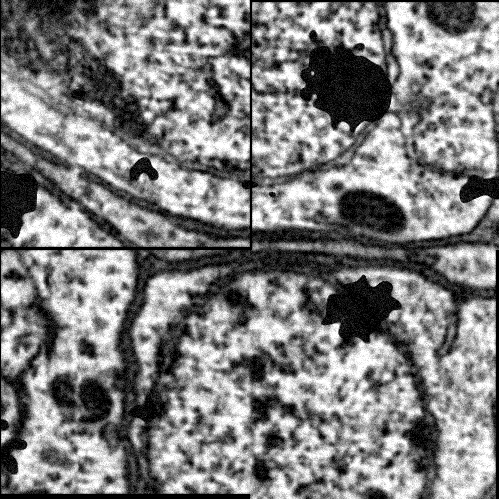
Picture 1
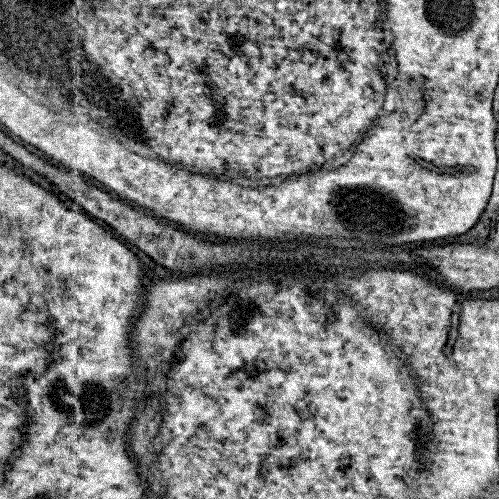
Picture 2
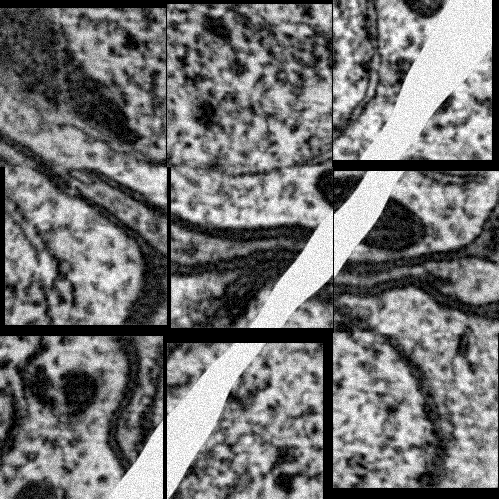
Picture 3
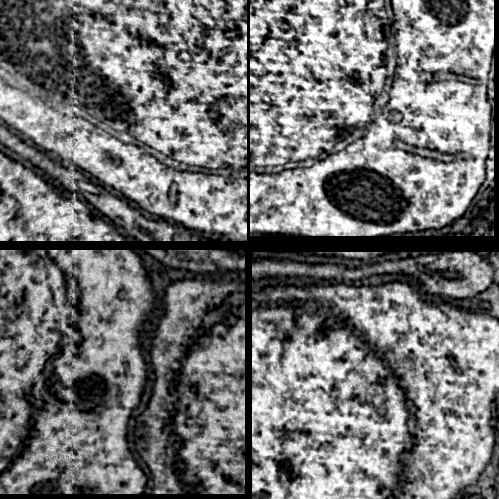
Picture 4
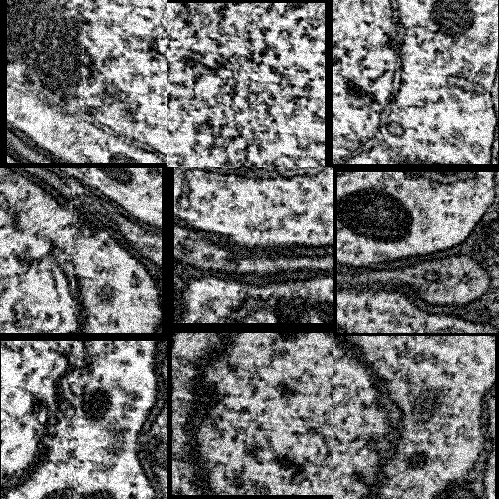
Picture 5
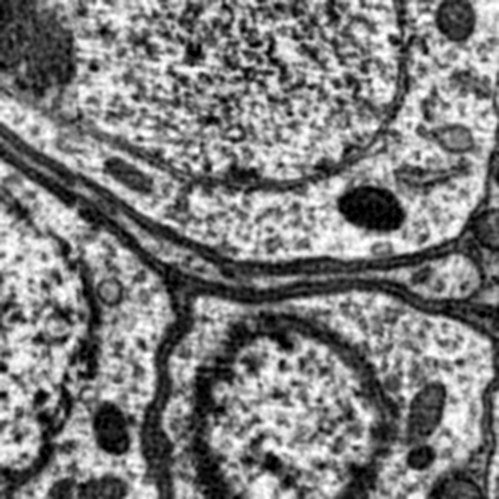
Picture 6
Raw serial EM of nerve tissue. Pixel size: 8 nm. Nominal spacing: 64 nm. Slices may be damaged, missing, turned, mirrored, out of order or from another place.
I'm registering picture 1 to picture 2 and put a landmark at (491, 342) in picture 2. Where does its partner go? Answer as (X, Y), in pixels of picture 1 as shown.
(487, 342)

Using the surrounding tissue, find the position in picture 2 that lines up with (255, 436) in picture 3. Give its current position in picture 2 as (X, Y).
(253, 416)

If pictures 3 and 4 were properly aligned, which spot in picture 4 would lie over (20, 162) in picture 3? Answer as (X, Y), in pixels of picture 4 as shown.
(27, 153)

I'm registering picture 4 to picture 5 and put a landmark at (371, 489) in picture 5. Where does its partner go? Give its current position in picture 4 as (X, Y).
(377, 488)

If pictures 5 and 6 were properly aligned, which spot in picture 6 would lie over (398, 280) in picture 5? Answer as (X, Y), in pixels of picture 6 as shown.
(394, 275)

